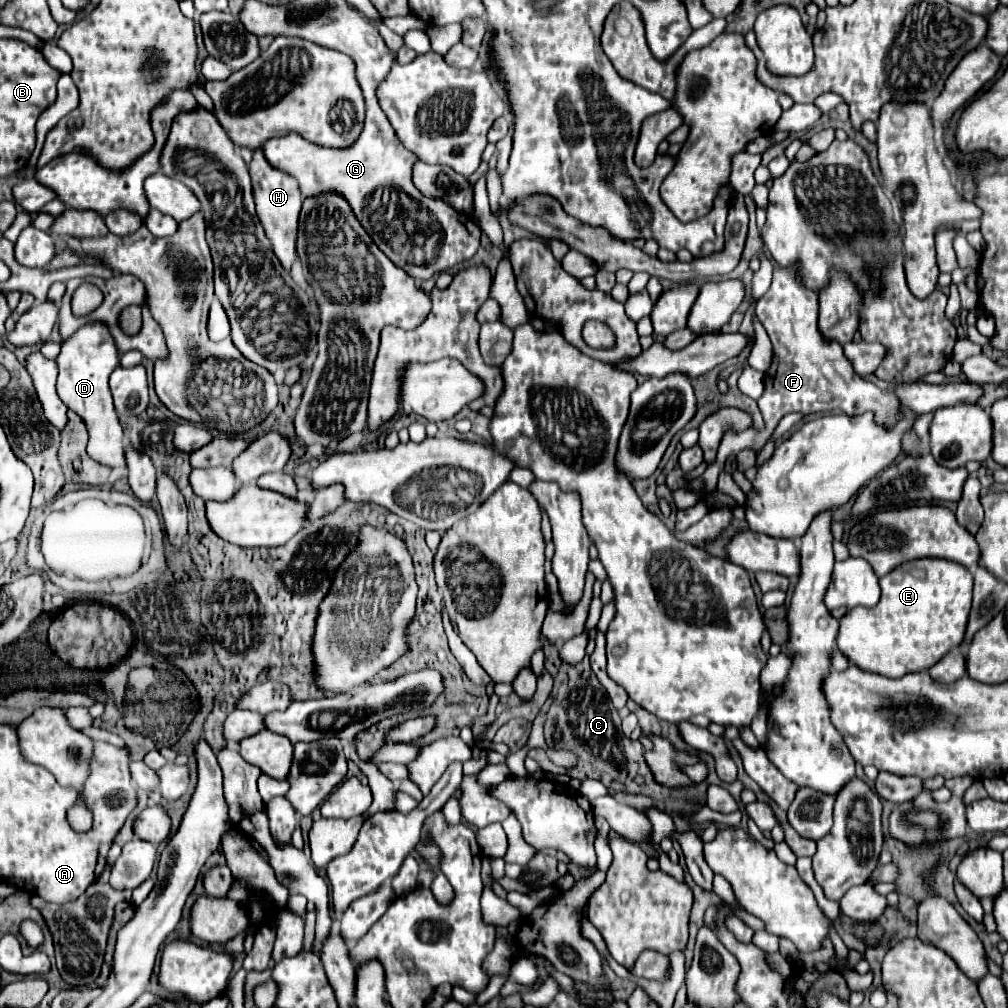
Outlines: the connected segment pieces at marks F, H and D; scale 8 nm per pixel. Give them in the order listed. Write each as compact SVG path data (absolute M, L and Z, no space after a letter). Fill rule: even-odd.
M777 267L773 271L771 289L755 303L755 307L757 319L767 329L775 353L769 371L765 373L765 391L757 399L765 427L769 423L767 429L771 429L771 435L788 413L809 415L839 409L849 417L857 417L871 411L875 423L885 429L893 429L893 425L901 421L903 415L897 397L859 377L845 359L841 345L823 341L817 329L817 293L801 287L795 269Z
M261 149L255 151L253 161L249 165L249 173L251 173L251 181L253 181L253 193L255 193L255 205L257 205L257 215L263 223L265 235L269 237L269 241L273 243L273 251L277 255L279 261L287 261L287 269L293 267L293 263L299 259L297 251L295 251L295 239L297 239L297 219L299 219L299 211L301 211L301 193L299 193L299 185L297 181L287 175L281 169L271 167Z
M83 325L69 341L65 341L65 345L61 345L61 353L55 363L59 369L57 395L67 405L67 409L75 411L87 425L87 455L105 467L125 469L127 463L123 429L113 409L113 399L107 385L111 371L119 365L119 355L113 345L113 337L105 329L105 325Z

